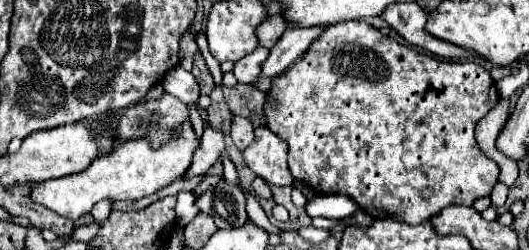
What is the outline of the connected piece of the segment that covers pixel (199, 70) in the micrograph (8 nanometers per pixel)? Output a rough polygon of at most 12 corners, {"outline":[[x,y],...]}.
{"outline":[[200,52],[194,54],[192,74],[200,94],[214,88],[212,74]]}

